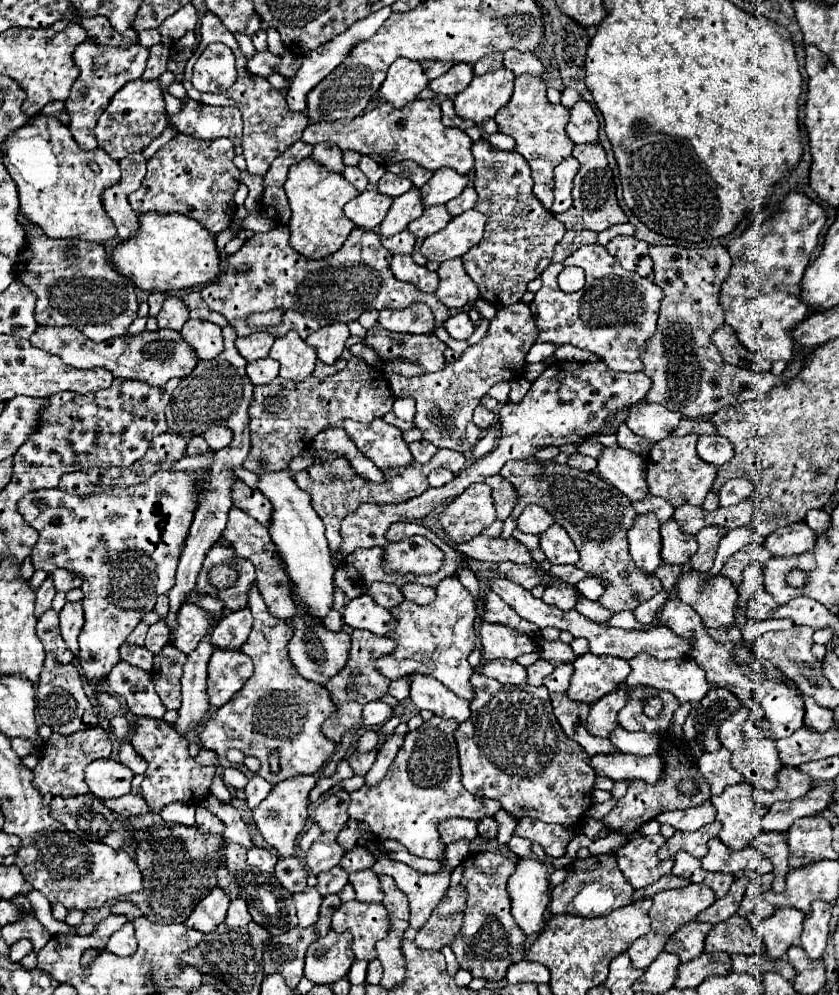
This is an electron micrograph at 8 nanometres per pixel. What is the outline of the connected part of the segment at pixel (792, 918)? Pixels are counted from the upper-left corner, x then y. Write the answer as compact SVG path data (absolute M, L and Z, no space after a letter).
M783 906L777 908L773 916L751 922L753 930L761 936L761 940L767 946L769 958L777 960L787 954L789 946L799 944L799 936L803 932L803 918L805 914L799 912L797 908Z

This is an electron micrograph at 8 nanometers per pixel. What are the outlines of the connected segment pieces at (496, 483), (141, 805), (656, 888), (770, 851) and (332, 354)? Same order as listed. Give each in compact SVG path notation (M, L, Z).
M499 474L487 478L485 482L493 488L493 500L495 500L495 508L497 508L497 518L507 520L511 516L517 500L519 500L515 488L511 488L511 482L503 480L503 476L499 476Z
M127 794L127 796L121 796L117 800L107 800L105 802L107 808L123 818L129 818L129 816L139 816L139 814L147 814L151 812L147 808L147 802L143 800L143 796L139 794Z
M669 874L669 876L663 876L663 878L659 878L655 884L647 886L647 888L635 890L635 892L633 892L633 900L637 902L637 900L643 900L643 898L651 898L651 896L655 896L655 894L657 894L657 892L661 892L661 890L683 888L683 886L687 886L687 884L691 884L687 878L679 878L679 876L673 876L673 874Z
M761 832L759 836L755 836L755 840L751 842L755 848L759 848L771 862L773 862L773 874L775 874L775 882L773 882L773 890L775 892L783 892L785 888L785 876L789 872L789 864L787 864L787 840L785 836L781 836L781 832Z
M329 324L327 328L319 328L319 332L307 336L305 342L317 348L317 358L321 362L335 364L335 360L341 358L347 338L349 338L347 324Z

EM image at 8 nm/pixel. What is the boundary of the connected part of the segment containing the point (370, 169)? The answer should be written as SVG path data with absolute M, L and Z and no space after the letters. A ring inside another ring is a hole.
M363 156L363 158L361 158L359 168L361 168L361 172L367 176L369 184L377 184L377 180L385 174L385 168L379 166L375 160L371 160L369 156Z

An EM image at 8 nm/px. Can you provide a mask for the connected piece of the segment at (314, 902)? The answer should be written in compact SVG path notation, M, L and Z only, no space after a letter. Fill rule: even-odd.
M309 888L307 892L293 894L293 902L297 906L297 916L299 916L299 926L307 928L319 920L319 910L321 910L321 900L319 892L315 888Z

